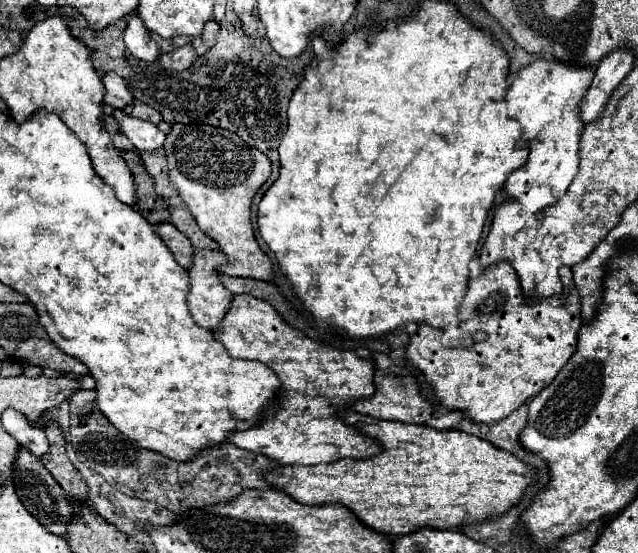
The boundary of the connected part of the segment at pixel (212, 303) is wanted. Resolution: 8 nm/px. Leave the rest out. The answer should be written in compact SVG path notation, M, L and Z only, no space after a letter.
M195 250L193 268L189 270L189 312L197 320L197 324L207 330L221 328L221 322L233 302L233 294L219 280L217 266L223 264L227 264L223 252Z

